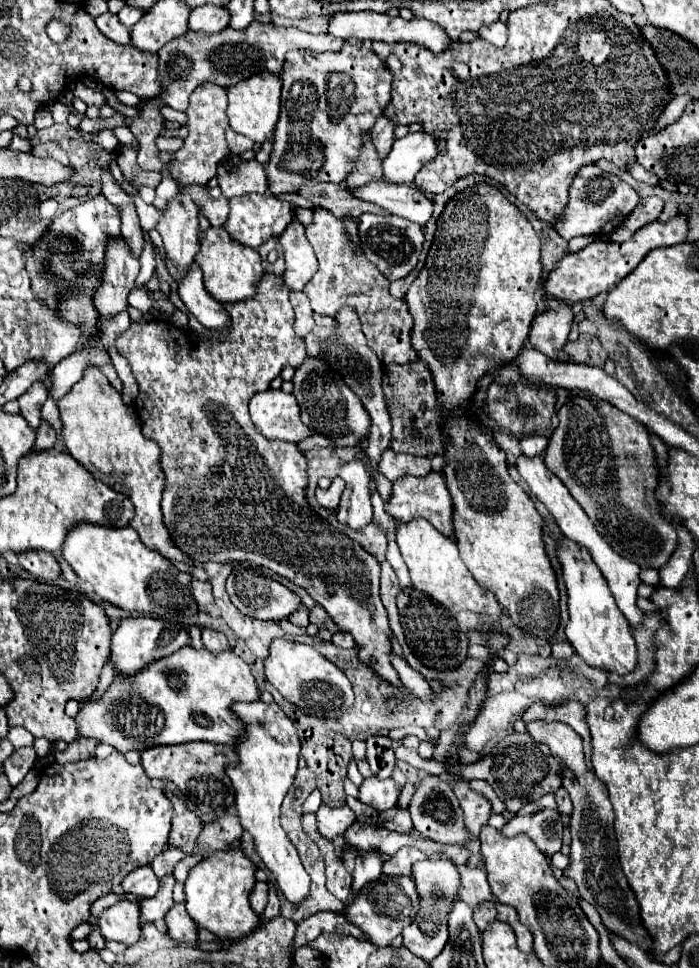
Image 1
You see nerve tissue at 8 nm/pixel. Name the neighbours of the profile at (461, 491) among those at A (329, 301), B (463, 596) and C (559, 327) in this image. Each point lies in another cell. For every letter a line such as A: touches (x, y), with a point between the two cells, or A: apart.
A: touches (411, 328)
B: touches (474, 576)
C: touches (530, 326)

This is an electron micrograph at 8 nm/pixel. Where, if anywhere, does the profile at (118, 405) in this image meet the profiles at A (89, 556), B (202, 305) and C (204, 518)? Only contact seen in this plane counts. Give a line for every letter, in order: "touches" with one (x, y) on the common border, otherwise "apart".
A: touches (145, 544)
B: apart
C: touches (164, 485)

